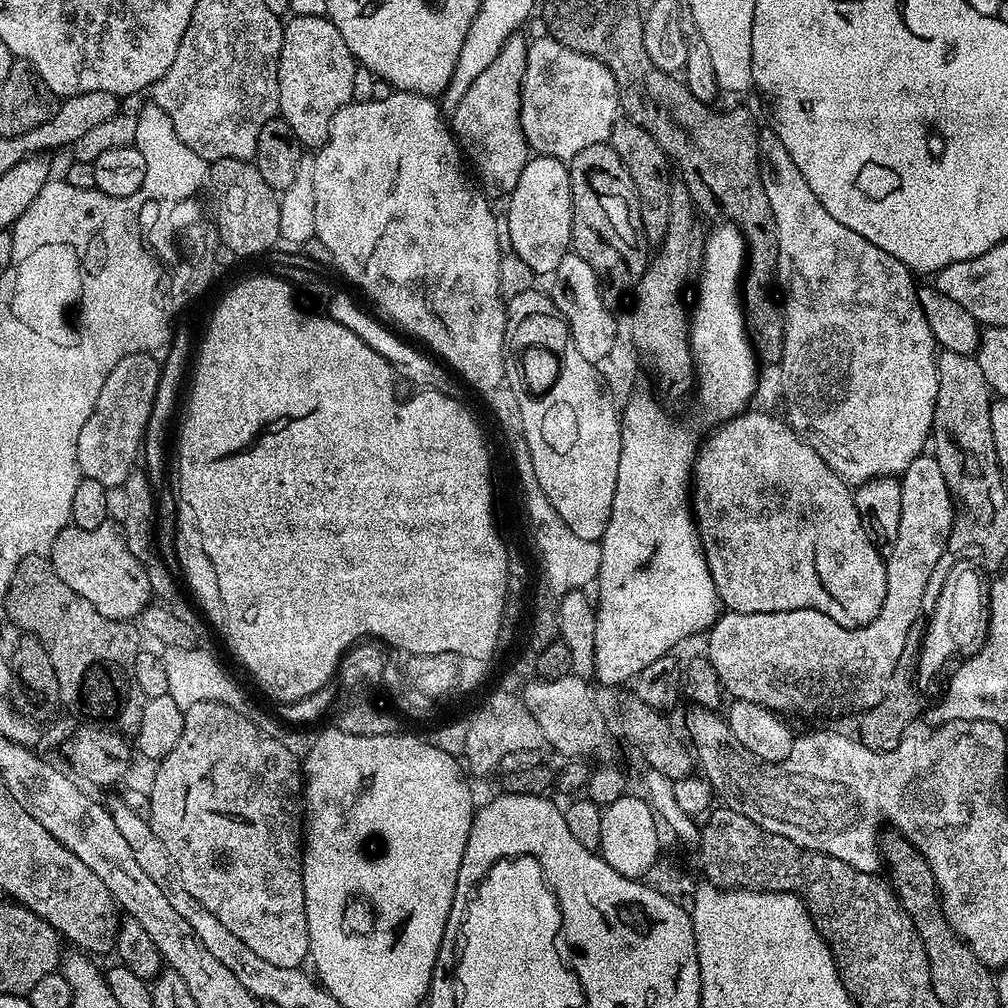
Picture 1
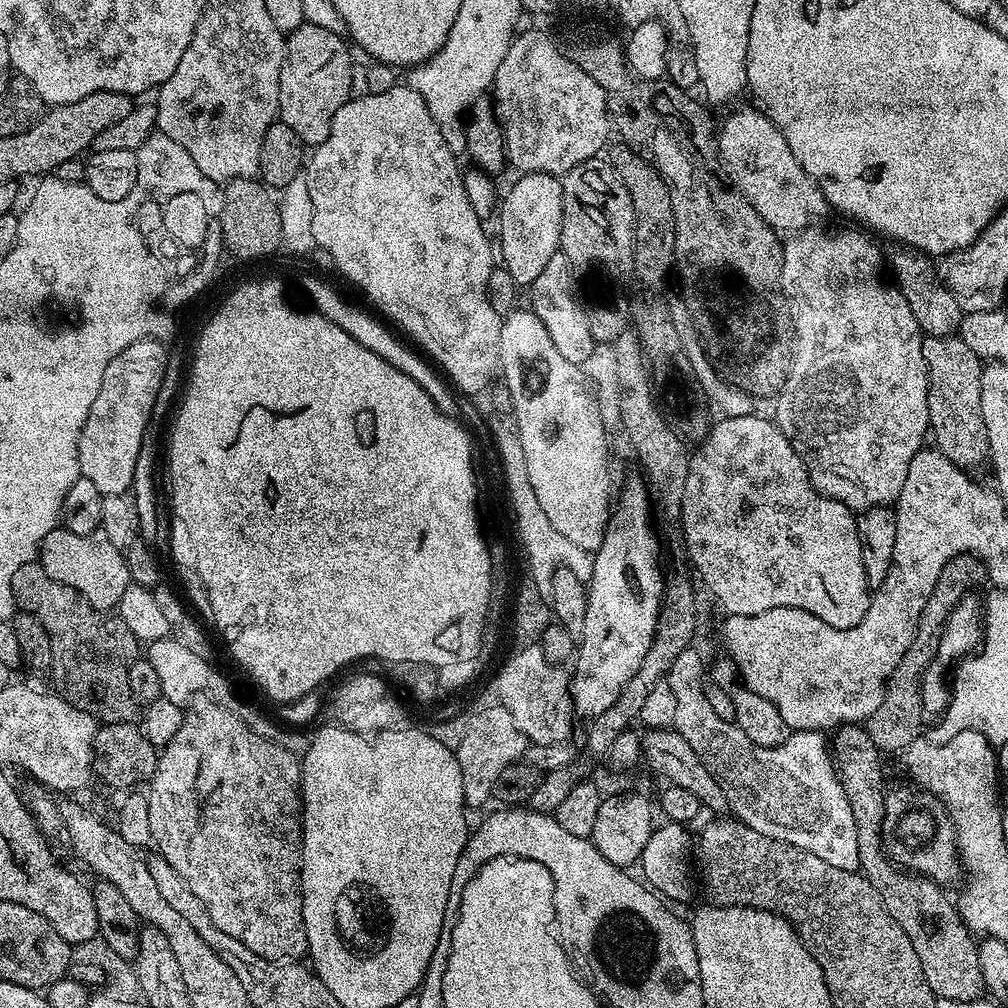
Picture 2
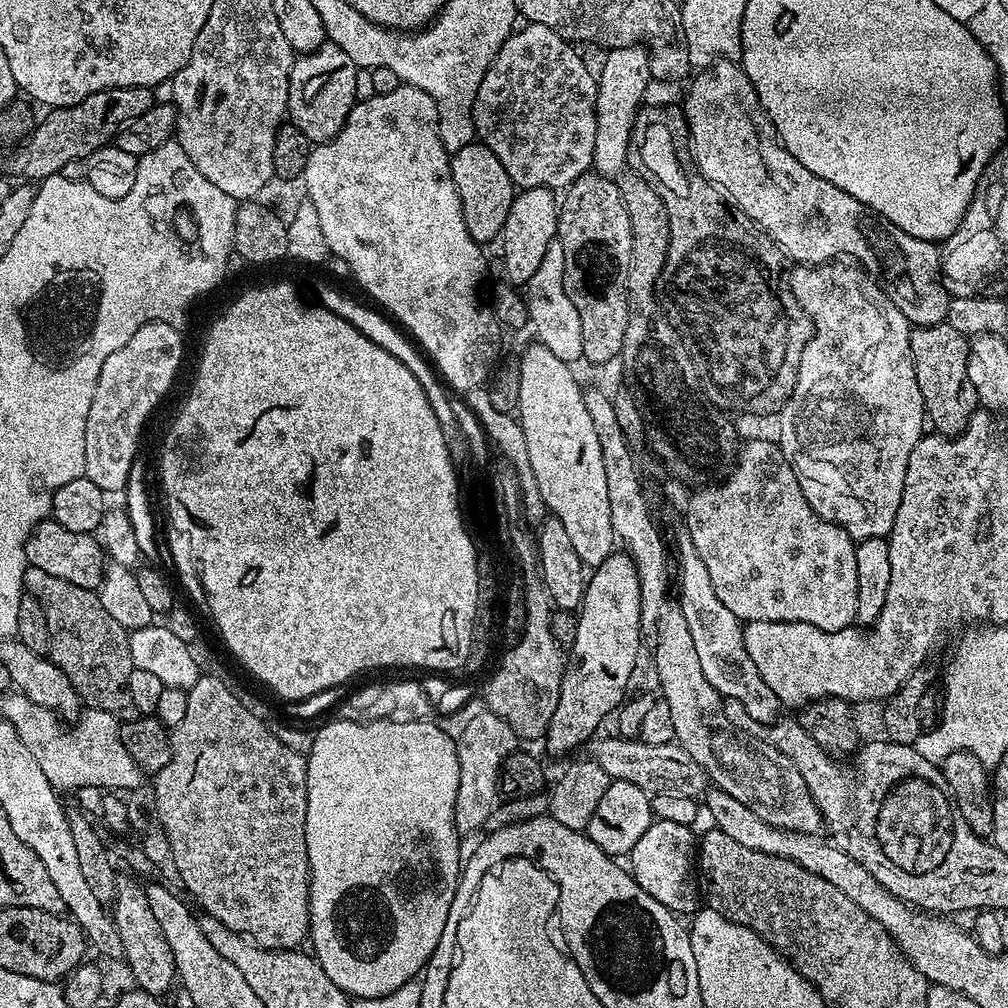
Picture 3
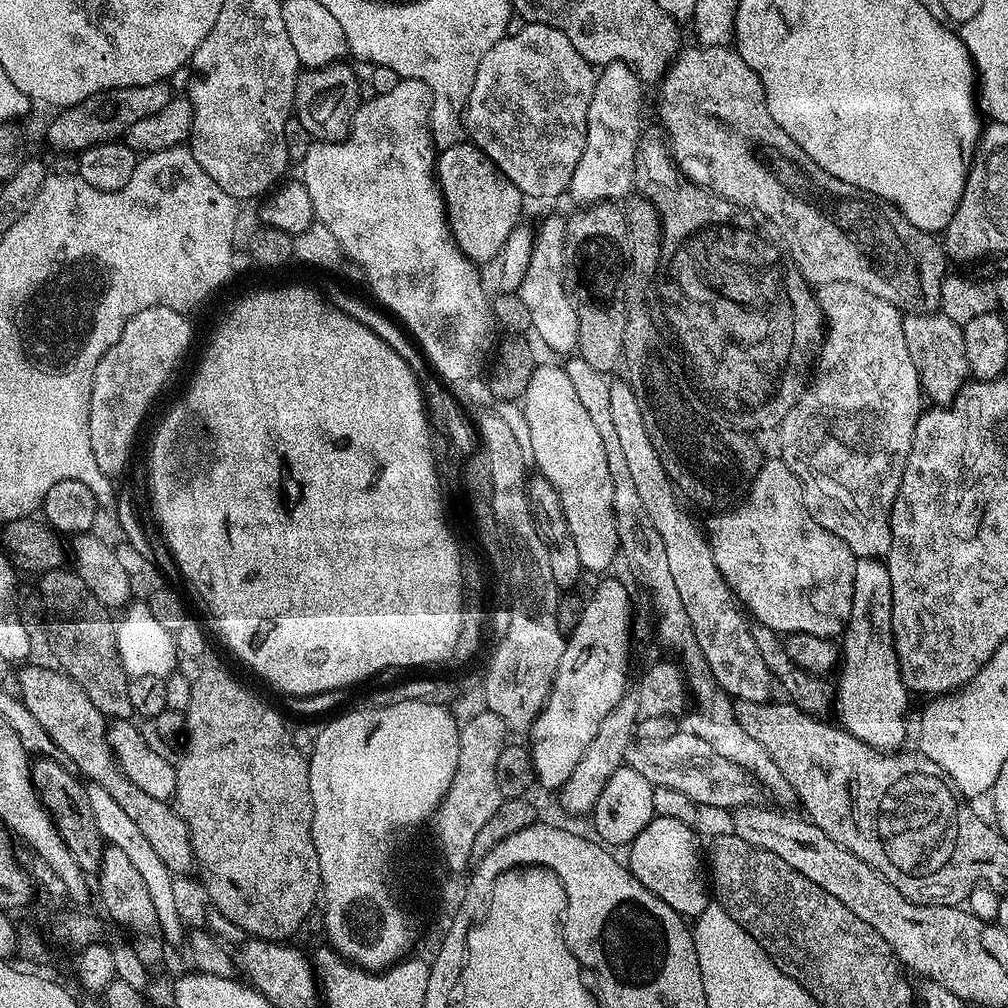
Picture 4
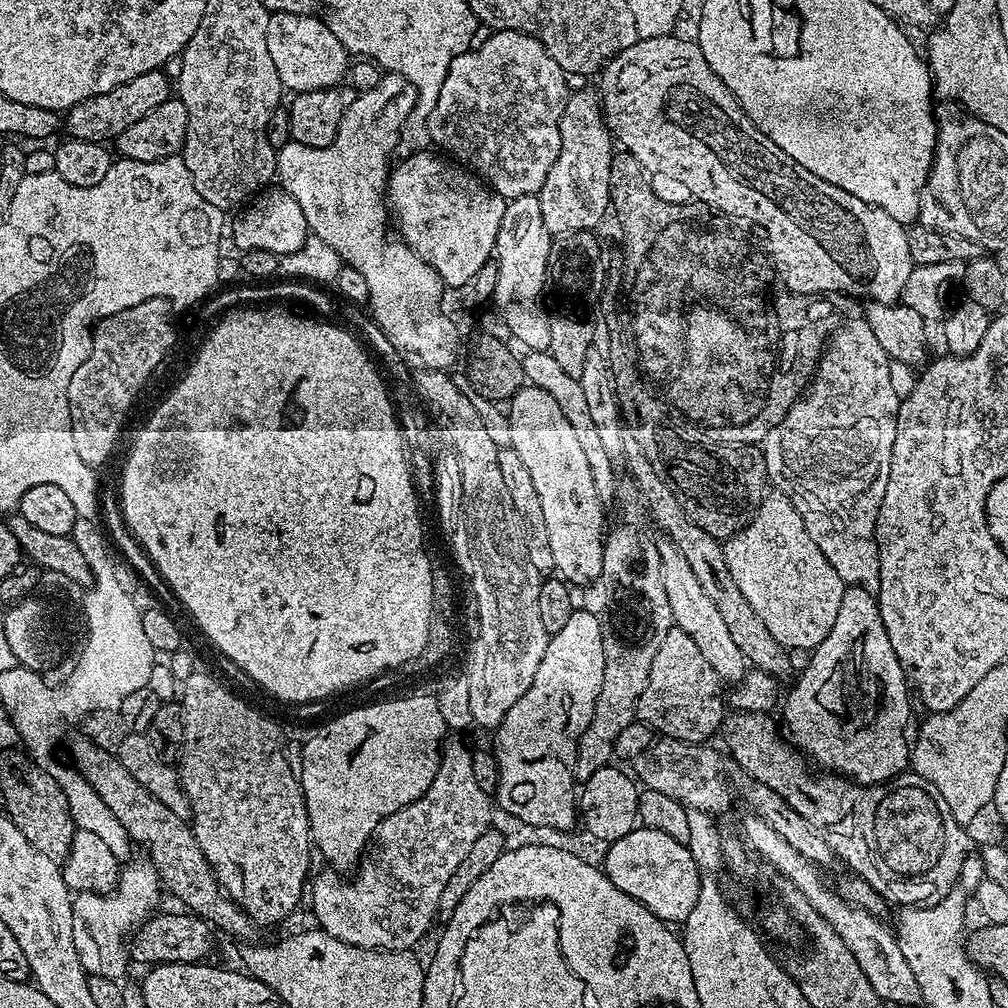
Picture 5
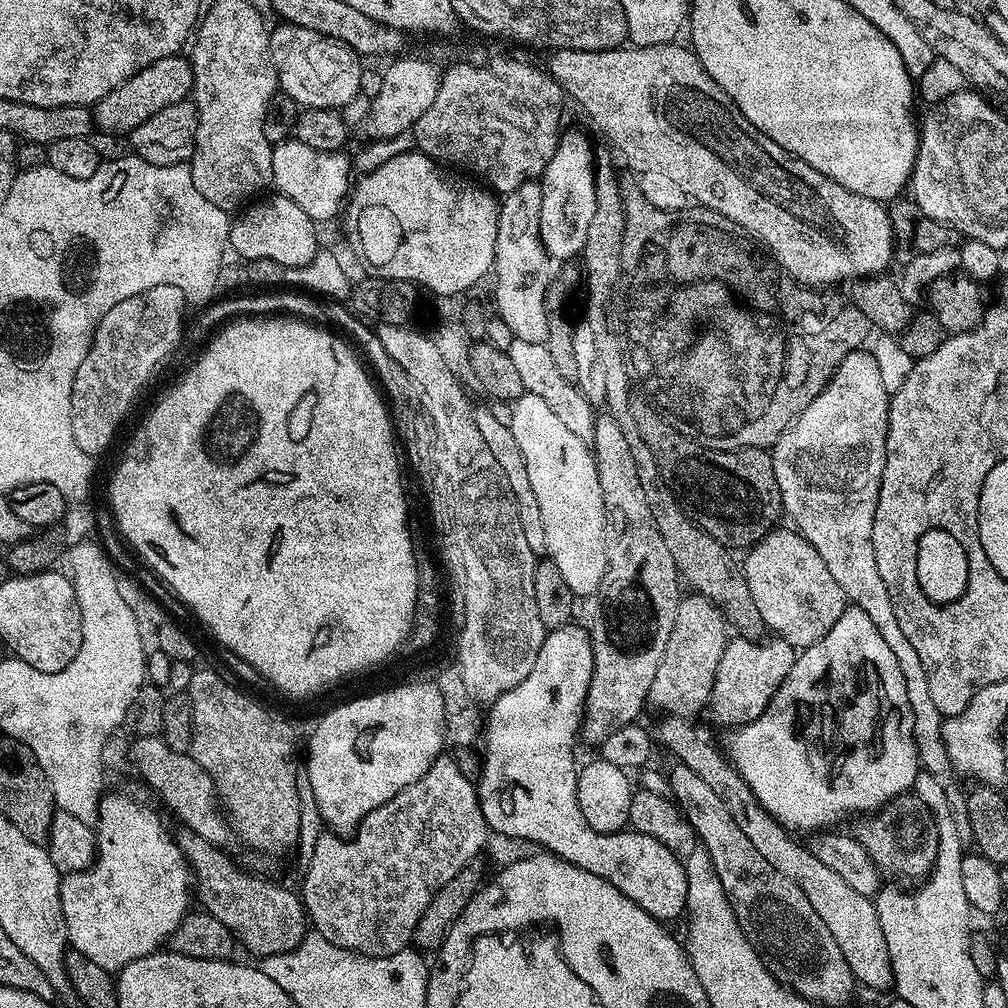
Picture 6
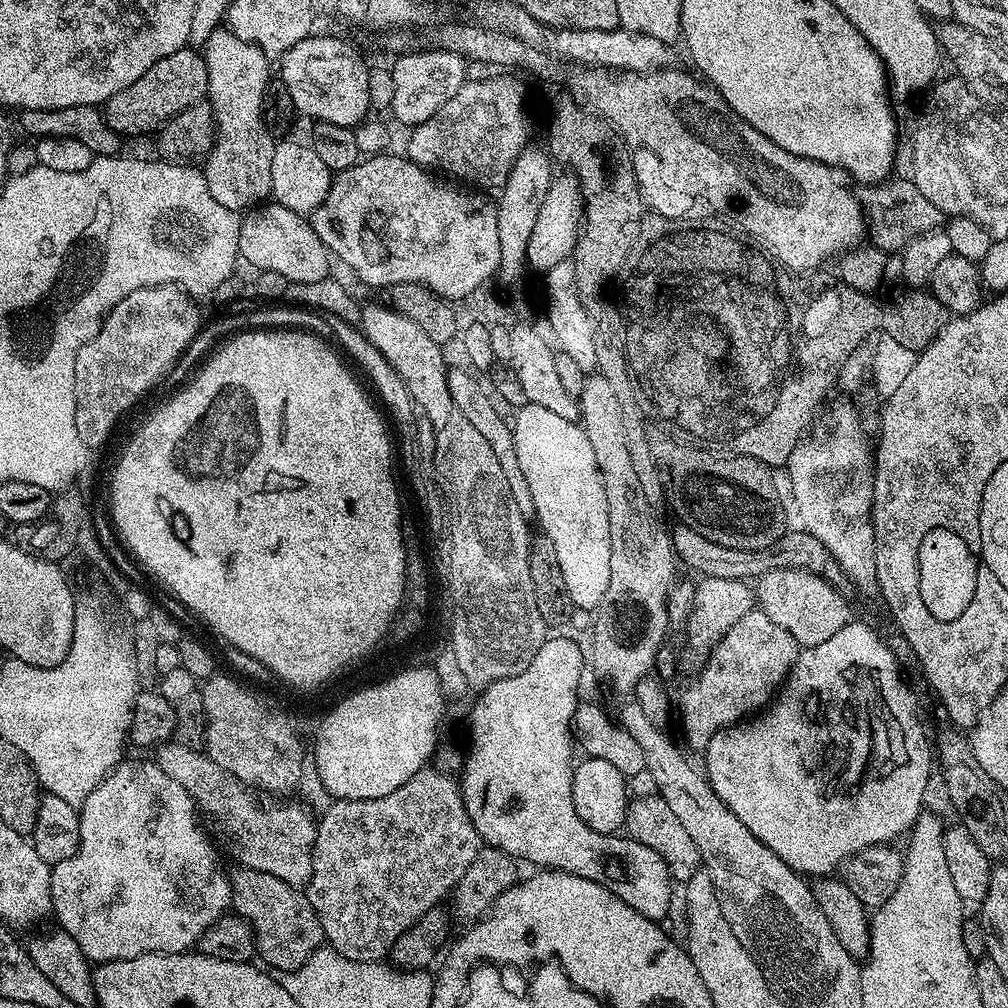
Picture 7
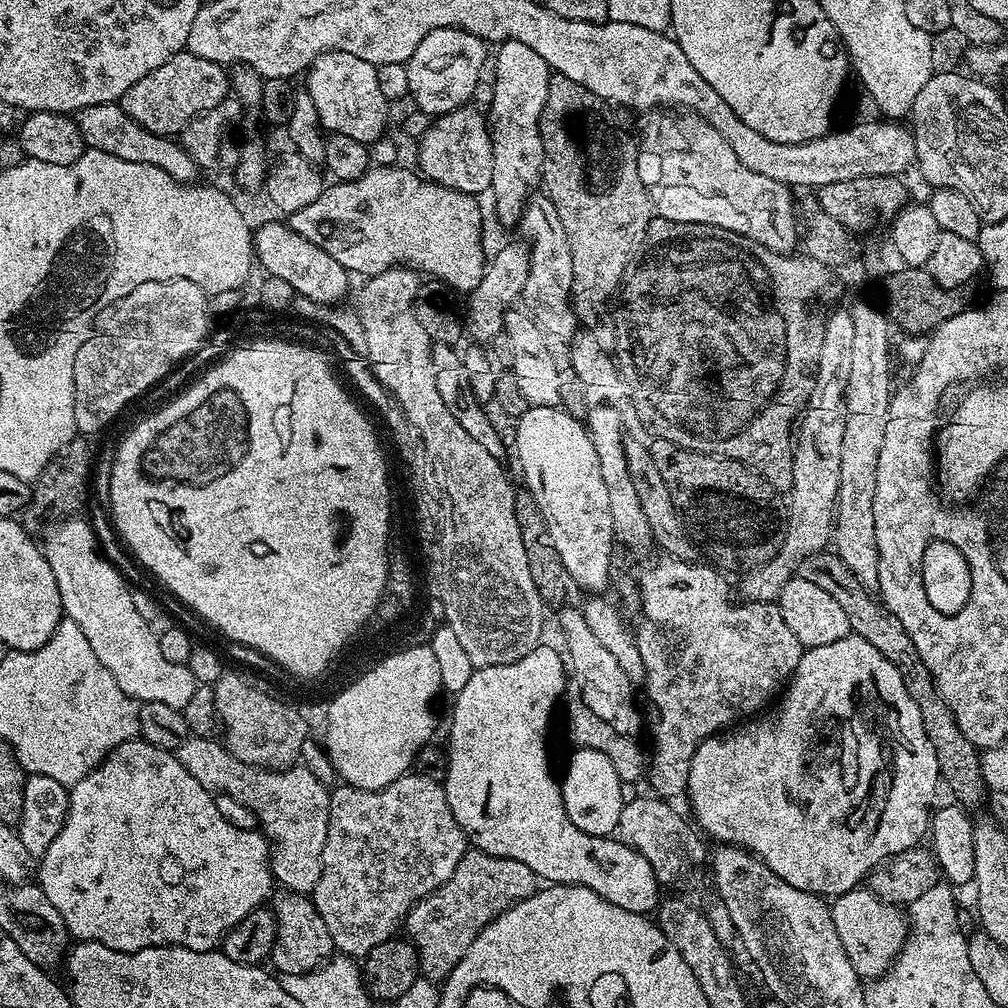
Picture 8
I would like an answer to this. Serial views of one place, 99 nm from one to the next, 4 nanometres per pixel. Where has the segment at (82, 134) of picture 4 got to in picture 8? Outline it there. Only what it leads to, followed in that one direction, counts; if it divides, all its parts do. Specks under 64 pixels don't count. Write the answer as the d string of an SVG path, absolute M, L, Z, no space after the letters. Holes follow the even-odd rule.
M185 50L174 54L170 62L162 62L158 70L150 70L146 78L138 78L118 103L123 112L138 122L138 126L150 130L155 136L176 138L195 116L214 110L218 102L229 99L229 96L230 76L225 65L198 58Z

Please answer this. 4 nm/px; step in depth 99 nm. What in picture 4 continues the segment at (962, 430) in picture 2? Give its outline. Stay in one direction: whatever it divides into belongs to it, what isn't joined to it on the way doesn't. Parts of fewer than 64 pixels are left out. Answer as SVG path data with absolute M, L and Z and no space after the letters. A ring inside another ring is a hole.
M939 311L905 315L901 324L906 350L910 350L910 362L914 362L923 395L927 399L929 396L931 403L936 406L951 404L970 376L963 327Z

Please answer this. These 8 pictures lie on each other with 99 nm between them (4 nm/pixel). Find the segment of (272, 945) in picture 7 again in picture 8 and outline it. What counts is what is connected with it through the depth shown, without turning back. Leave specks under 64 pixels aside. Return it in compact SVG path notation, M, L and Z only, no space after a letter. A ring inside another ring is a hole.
M287 890L277 891L271 897L270 911L276 918L276 941L272 947L270 964L273 964L271 967L280 976L312 972L333 955L330 933L307 895Z

